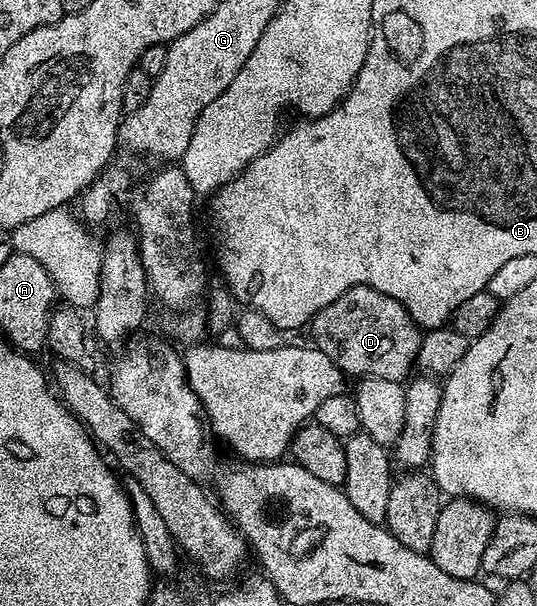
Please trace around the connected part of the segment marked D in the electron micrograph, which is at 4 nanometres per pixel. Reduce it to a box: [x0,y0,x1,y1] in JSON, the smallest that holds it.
[312,285,423,382]

